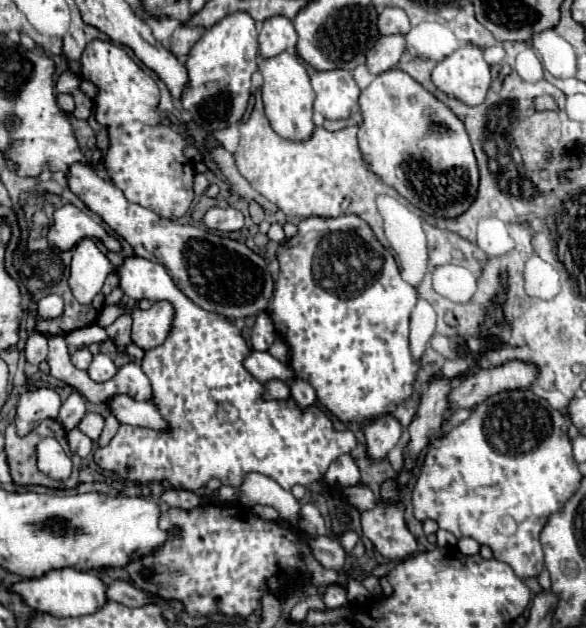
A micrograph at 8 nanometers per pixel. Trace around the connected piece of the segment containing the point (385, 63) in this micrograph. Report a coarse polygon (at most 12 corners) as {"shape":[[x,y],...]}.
{"shape":[[403,35],[379,37],[367,53],[373,75],[393,69],[405,53]]}

